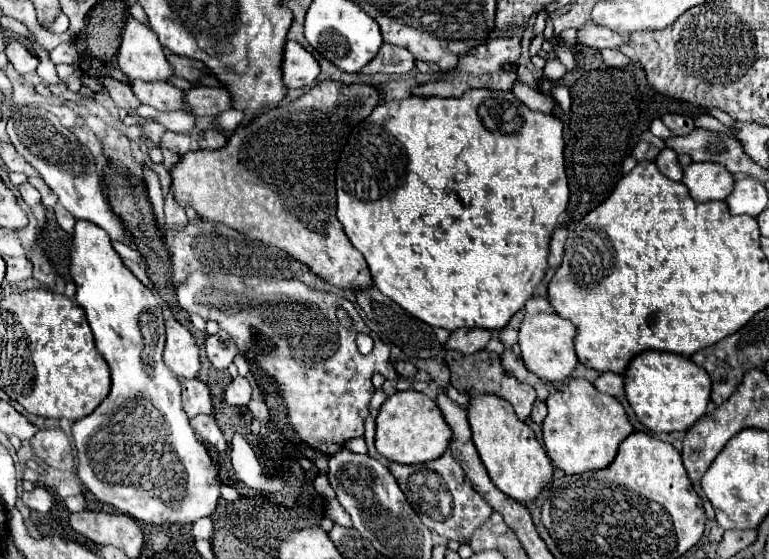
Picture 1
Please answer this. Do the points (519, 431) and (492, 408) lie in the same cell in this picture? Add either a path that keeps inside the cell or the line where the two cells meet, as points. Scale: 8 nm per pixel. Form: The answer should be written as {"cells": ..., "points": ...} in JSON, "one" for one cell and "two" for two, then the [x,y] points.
{"cells":"one","points":[[507,433]]}

